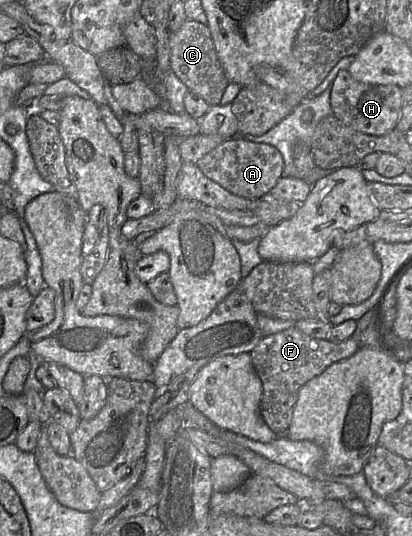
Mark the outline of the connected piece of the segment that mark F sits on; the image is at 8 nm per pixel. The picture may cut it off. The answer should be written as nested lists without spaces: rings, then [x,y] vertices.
[[[295,327],[264,336],[249,353],[262,383],[260,414],[264,422],[277,436],[285,432],[291,422],[300,388],[328,366],[349,358],[358,349],[358,343],[352,337],[342,342],[331,342],[310,337]]]

